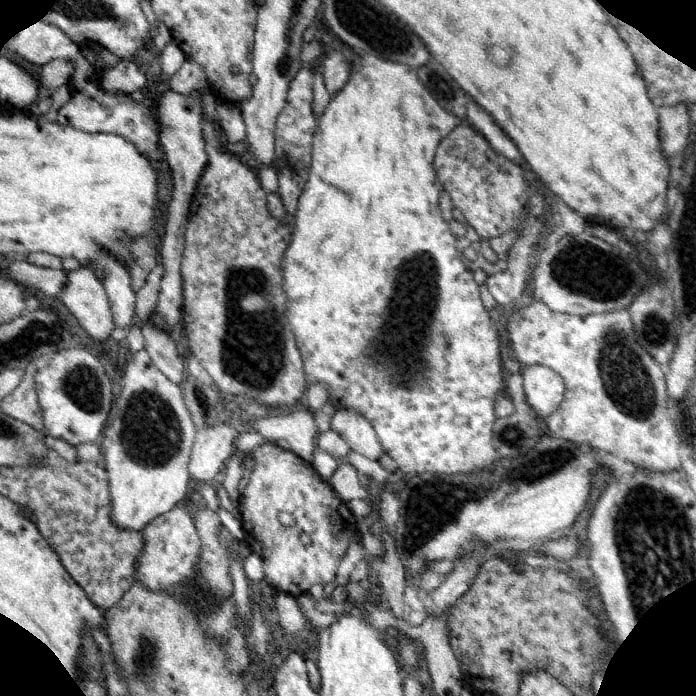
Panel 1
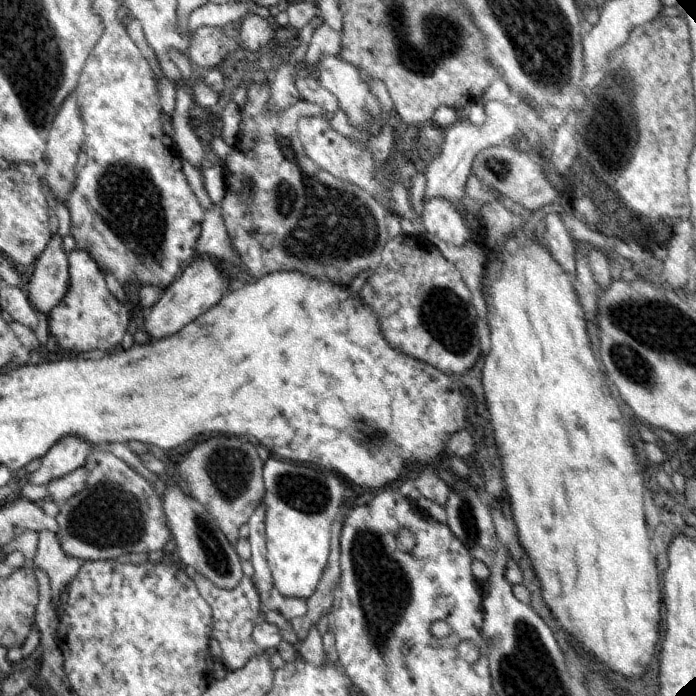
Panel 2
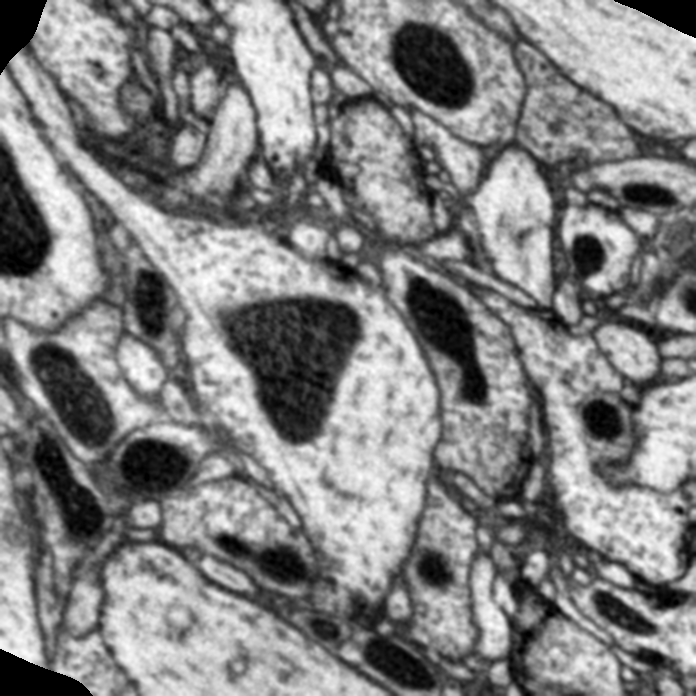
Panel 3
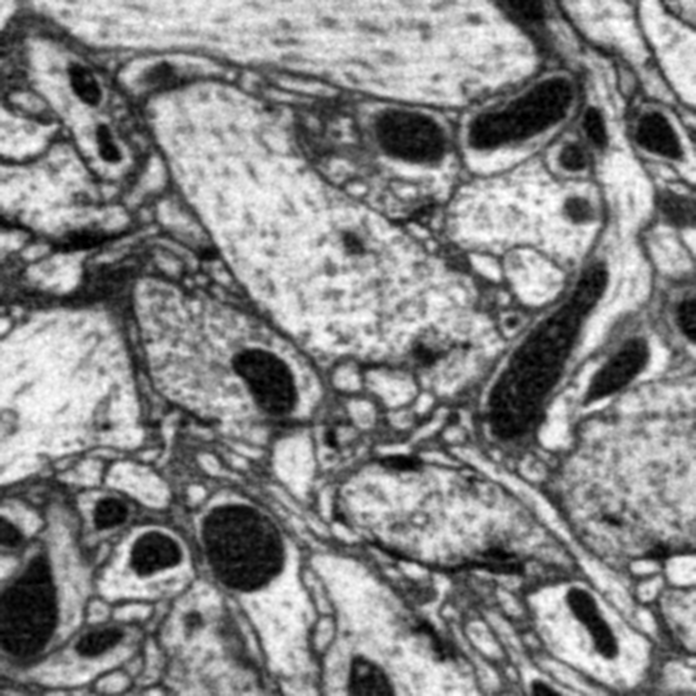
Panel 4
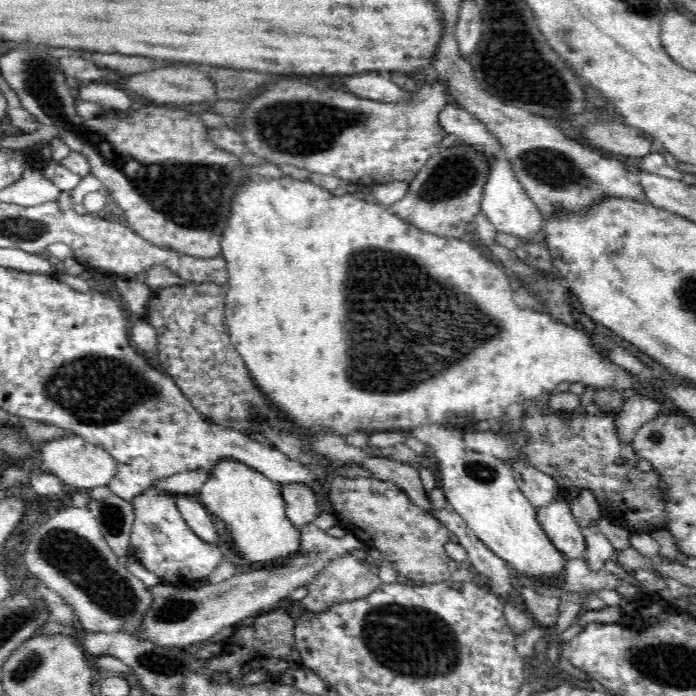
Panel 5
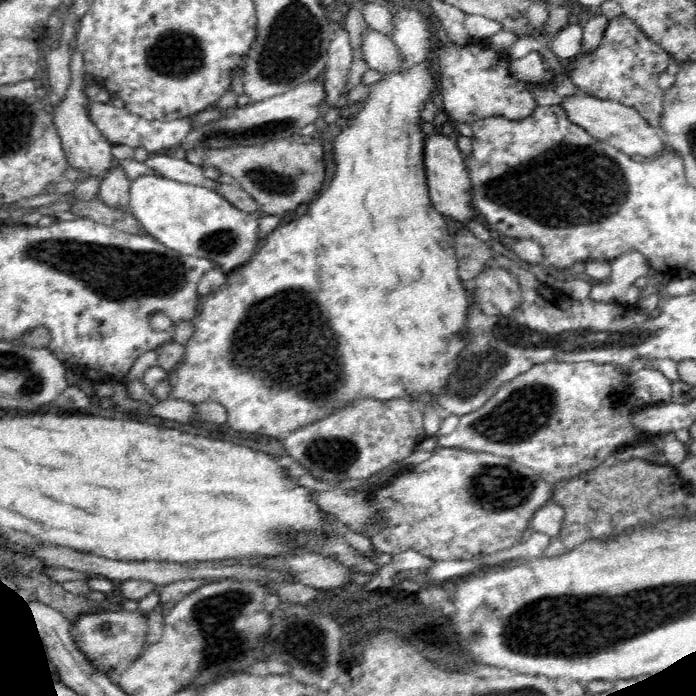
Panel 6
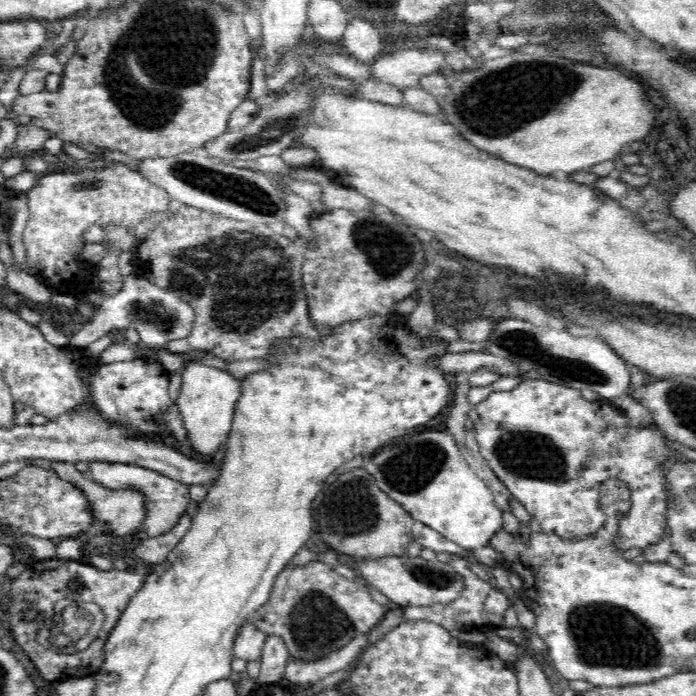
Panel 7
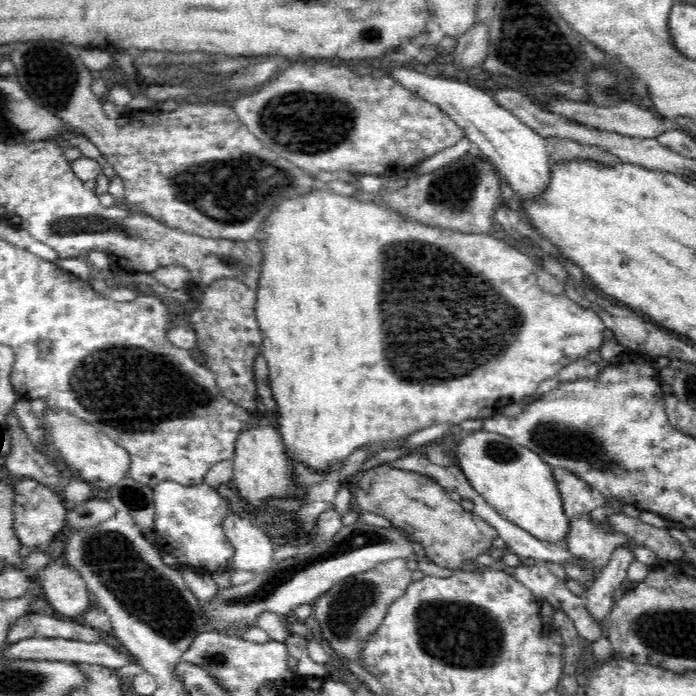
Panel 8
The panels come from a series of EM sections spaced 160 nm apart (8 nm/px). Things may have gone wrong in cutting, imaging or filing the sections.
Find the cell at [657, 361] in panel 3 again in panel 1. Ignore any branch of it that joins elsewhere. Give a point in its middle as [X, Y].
[83, 297]

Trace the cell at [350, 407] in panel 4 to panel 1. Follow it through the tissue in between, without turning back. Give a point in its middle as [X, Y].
[299, 429]

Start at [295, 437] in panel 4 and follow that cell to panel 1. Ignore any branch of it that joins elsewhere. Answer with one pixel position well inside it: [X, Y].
[213, 447]

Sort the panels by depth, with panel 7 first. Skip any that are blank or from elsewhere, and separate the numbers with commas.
7, 2, 6, 8, 5, 3, 1, 4

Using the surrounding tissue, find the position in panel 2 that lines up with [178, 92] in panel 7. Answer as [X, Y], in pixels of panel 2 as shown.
[424, 60]

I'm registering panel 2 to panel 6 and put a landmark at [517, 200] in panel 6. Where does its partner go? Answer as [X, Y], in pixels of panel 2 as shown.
[160, 246]

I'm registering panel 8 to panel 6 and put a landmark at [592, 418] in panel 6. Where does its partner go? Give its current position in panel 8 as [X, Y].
[187, 160]

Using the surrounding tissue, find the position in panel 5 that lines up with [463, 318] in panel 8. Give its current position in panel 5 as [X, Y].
[440, 329]

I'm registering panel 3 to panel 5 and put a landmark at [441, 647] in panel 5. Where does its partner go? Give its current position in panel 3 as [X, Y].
[398, 39]

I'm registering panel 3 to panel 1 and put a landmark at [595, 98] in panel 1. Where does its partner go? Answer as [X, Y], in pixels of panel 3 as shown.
[159, 645]

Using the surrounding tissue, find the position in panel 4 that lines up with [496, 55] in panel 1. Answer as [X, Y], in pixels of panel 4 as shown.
[280, 27]

